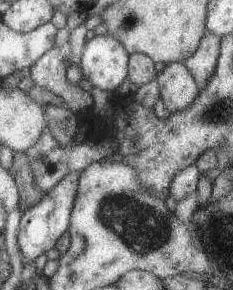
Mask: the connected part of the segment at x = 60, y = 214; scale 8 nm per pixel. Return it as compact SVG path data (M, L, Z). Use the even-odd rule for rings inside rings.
M78 172L67 174L55 188L49 191L49 196L39 206L35 206L33 210L22 215L18 240L23 252L24 263L31 262L35 265L35 260L39 256L53 250L59 238L71 230L71 213L78 198L78 178L80 176Z

